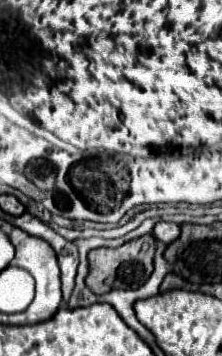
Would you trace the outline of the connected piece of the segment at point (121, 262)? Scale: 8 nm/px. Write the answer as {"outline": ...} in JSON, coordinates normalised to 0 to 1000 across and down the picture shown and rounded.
{"outline":[[[689,660],[617,666],[518,699],[491,699],[491,694],[419,699],[401,711],[401,772],[392,772],[383,795],[437,829],[464,829],[500,812],[617,812],[689,767],[689,716],[698,716]]]}

